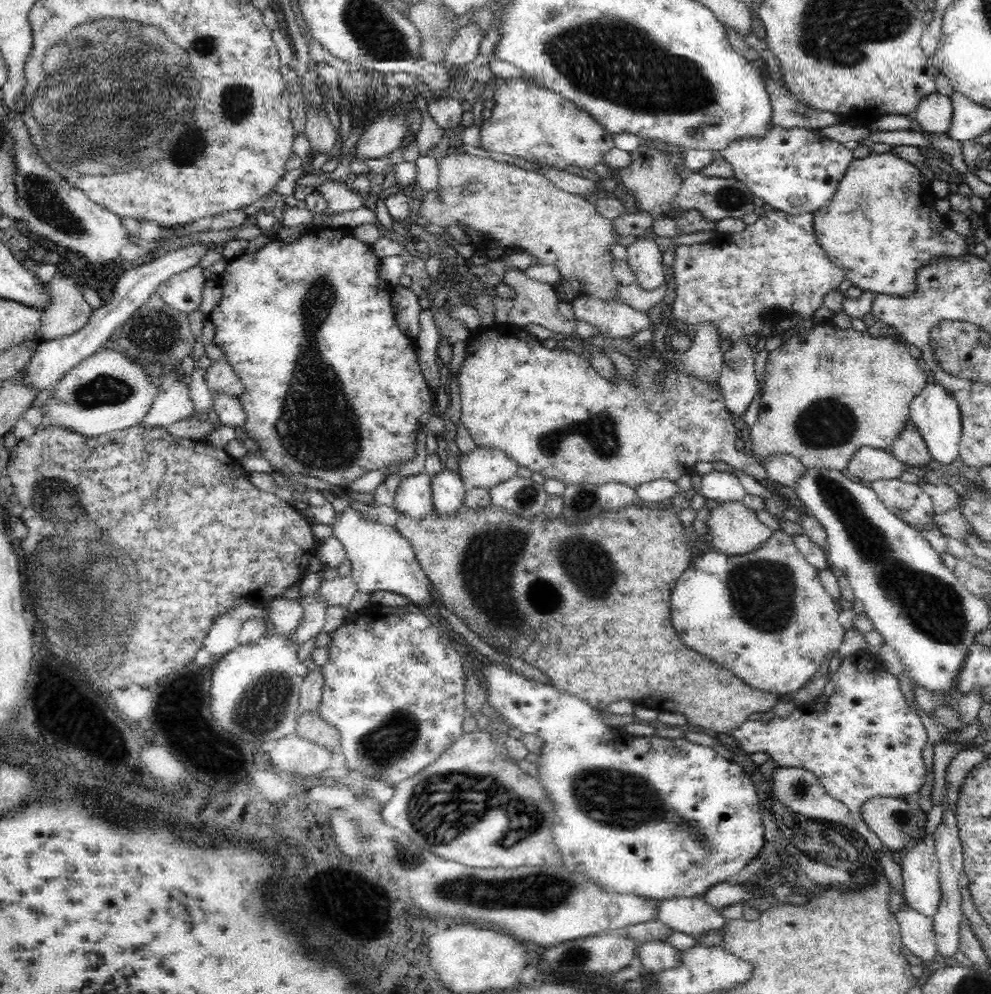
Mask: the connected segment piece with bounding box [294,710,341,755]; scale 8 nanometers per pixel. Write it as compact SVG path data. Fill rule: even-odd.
M318 710L296 719L295 735L302 740L313 742L330 754L341 754L339 734L331 726L321 722Z

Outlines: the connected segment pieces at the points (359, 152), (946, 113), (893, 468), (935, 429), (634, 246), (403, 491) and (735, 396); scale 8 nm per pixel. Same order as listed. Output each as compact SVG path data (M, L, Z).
M408 110L402 113L400 117L376 119L371 123L355 144L355 160L376 160L376 158L391 154L400 145L402 138L409 134L403 119L407 112Z
M937 93L925 96L911 117L915 127L926 134L946 133L952 118L951 97Z
M869 447L860 448L848 464L847 474L857 481L875 482L875 480L900 479L904 464L888 451Z
M934 382L926 385L922 392L910 401L909 418L917 426L931 460L949 466L959 458L962 434L960 413L954 399L939 384Z
M650 236L636 237L627 246L627 262L638 277L638 284L646 290L654 290L664 284L663 251L656 239Z
M425 472L411 475L400 482L395 509L410 520L424 520L424 516L432 512L431 479Z
M742 340L740 344L732 346L730 350L723 354L723 363L720 370L720 380L718 389L724 397L725 408L728 412L742 415L748 406L754 402L757 393L757 381L754 376L754 361L758 347L750 340Z

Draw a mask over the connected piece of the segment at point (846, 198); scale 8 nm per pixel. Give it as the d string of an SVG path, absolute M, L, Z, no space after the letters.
M890 152L878 155L871 153L864 159L852 160L852 164L848 166L848 170L846 170L844 178L840 180L840 186L838 186L838 190L836 191L836 194L834 194L832 202L830 202L826 208L822 208L822 210L814 212L816 238L819 240L820 245L822 245L822 248L827 252L832 263L844 271L846 279L848 278L848 280L852 282L853 286L857 286L862 291L872 291L878 295L886 293L889 295L904 296L914 292L914 289L916 289L915 274L921 266L932 262L938 257L956 258L972 250L972 248L967 246L965 236L953 232L947 224L946 217L940 215L940 213L934 209L934 203L938 198L940 190L924 186L921 183L921 178L922 174L920 170L912 163L903 161L899 157L892 155Z

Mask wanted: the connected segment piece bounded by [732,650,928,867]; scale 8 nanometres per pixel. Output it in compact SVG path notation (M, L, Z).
M861 650L846 656L841 667L828 675L823 694L813 703L798 706L787 719L773 721L746 720L732 735L742 750L748 754L766 752L782 768L801 768L812 771L822 783L828 796L839 800L849 810L847 822L852 824L852 830L860 832L870 848L877 850L879 855L890 858L898 866L903 865L900 851L886 849L881 840L873 833L859 817L859 806L874 797L904 799L920 788L926 782L926 768L922 758L922 748L928 742L926 729L905 703L900 692L899 679L886 671L879 658L871 659Z

